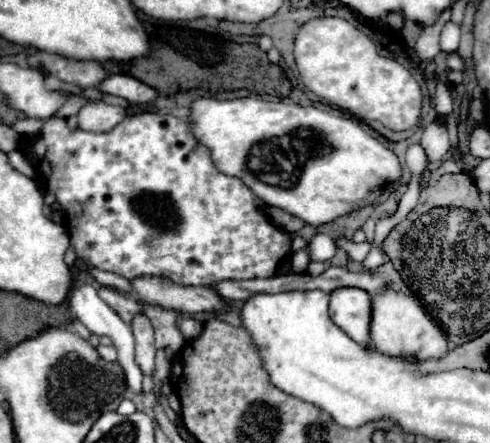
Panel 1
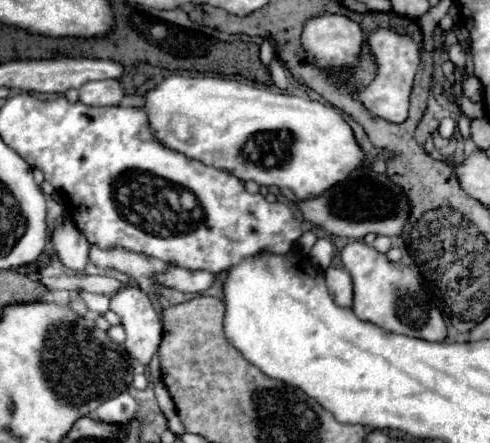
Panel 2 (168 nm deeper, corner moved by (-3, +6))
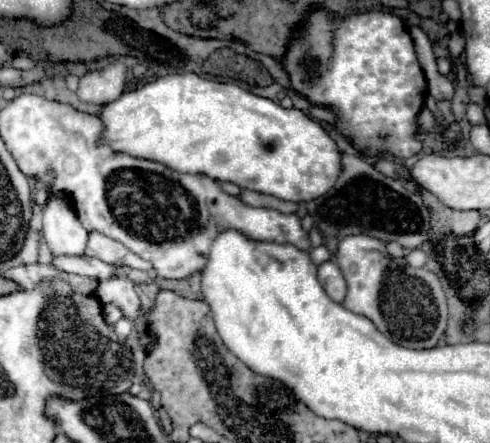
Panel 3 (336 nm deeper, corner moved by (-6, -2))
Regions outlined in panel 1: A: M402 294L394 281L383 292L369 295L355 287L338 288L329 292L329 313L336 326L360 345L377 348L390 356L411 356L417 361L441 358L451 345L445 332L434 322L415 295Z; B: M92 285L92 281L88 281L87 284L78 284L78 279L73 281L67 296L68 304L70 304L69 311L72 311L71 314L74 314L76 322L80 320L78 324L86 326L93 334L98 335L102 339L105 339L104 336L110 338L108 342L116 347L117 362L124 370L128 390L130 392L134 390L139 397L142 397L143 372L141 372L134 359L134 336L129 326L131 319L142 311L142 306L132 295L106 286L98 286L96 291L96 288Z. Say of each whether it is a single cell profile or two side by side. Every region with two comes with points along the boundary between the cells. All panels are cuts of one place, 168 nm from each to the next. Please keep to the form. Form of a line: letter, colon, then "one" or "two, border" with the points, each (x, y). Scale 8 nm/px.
A: two, border (370, 295), (368, 337), (371, 344)
B: two, border (97, 291), (97, 294), (128, 324)

